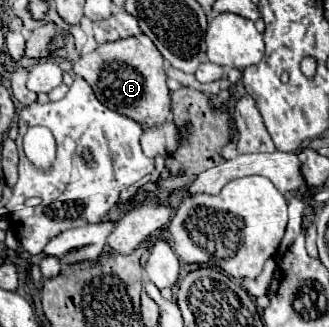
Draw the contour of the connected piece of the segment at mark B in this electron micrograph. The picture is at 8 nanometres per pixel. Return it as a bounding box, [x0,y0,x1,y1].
[73,34,171,126]

